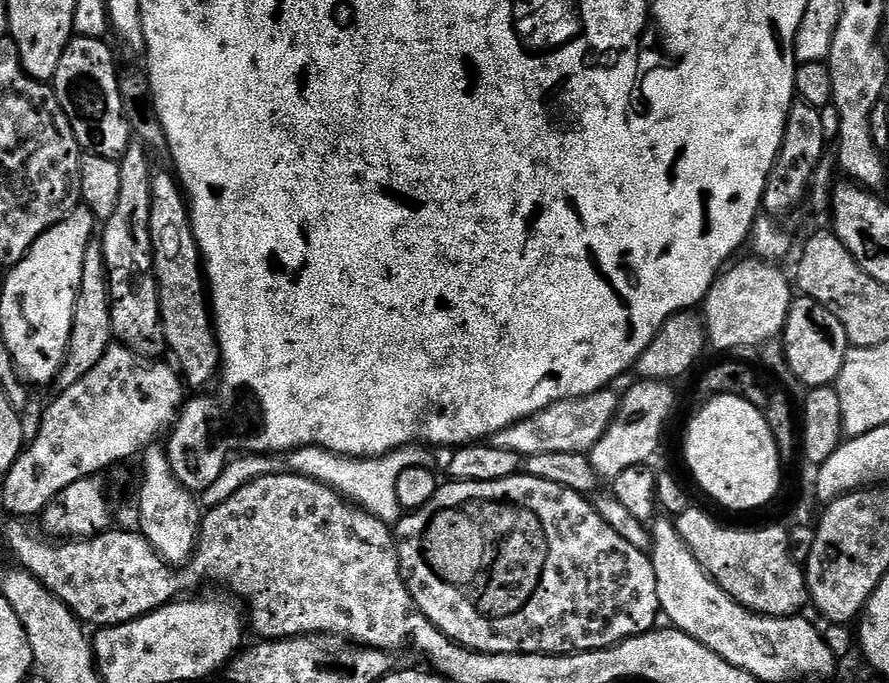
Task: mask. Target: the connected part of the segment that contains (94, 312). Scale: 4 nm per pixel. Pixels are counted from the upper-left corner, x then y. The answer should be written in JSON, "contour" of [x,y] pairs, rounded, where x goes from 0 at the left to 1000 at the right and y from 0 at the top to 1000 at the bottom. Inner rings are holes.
{"contour":[[[103,350],[97,360],[97,378],[92,384],[92,413],[83,442],[83,471],[79,483],[76,517],[70,542],[61,558],[64,570],[71,571],[83,565],[91,553],[97,553],[106,536],[110,536],[115,518],[119,518],[121,505],[127,502],[126,473],[124,471],[124,419],[119,401],[119,378],[111,350]]]}

